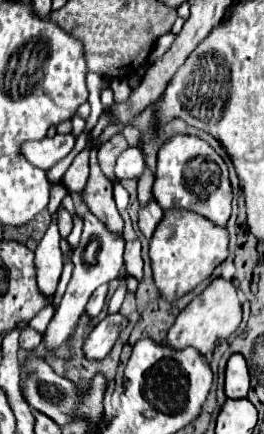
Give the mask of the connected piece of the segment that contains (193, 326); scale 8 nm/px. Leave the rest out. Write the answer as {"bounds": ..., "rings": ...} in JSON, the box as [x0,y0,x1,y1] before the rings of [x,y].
{"bounds":[168,276,242,354],"rings":[[[220,276],[178,314],[176,322],[168,332],[168,346],[178,350],[194,346],[202,354],[208,354],[238,328],[240,320],[242,320],[242,304],[238,300],[238,286],[234,280],[226,280]]]}

